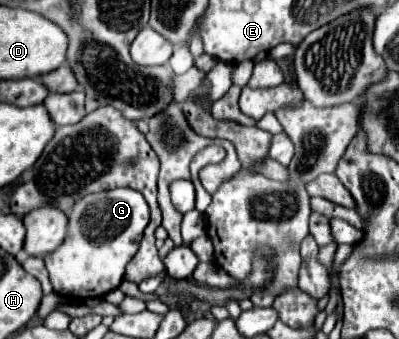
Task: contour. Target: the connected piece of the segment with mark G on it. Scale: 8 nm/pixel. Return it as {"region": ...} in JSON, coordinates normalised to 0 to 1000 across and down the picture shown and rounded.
{"region":[[[288,555],[218,572],[173,625],[173,667],[158,720],[118,749],[113,791],[133,855],[168,879],[253,879],[308,832],[313,785],[343,749],[358,678],[373,661],[373,608],[343,560]]]}

